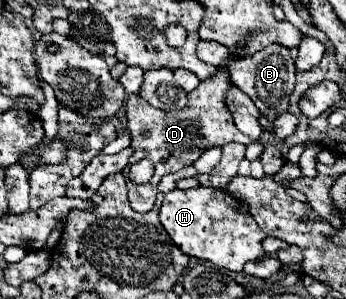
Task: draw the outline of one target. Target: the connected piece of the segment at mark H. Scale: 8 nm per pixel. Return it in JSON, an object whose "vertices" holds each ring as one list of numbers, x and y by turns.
{"vertices":[[203,186,191,190,171,190,165,194,161,204,161,224,183,254,209,260,217,268,241,272,245,262,257,260,265,254,261,248,265,232,261,232,255,218,243,210,227,190,213,190]]}

